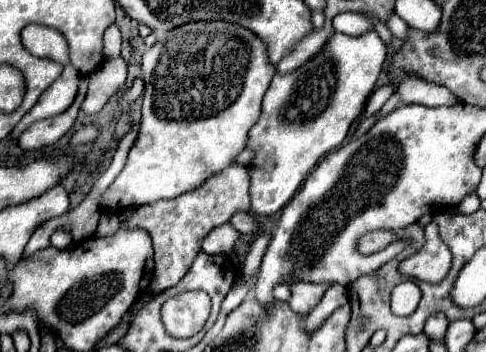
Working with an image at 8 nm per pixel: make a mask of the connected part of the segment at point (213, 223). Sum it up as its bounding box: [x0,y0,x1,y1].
[122,165,250,295]

